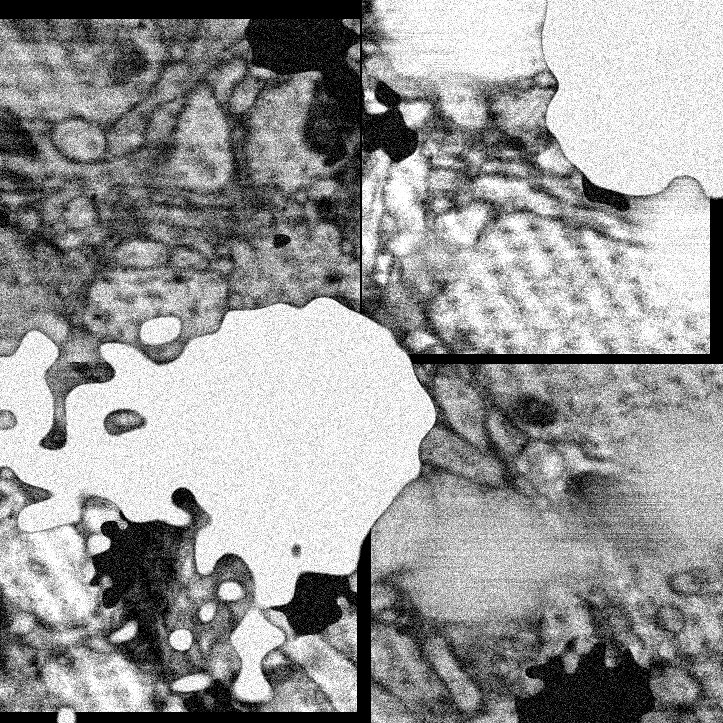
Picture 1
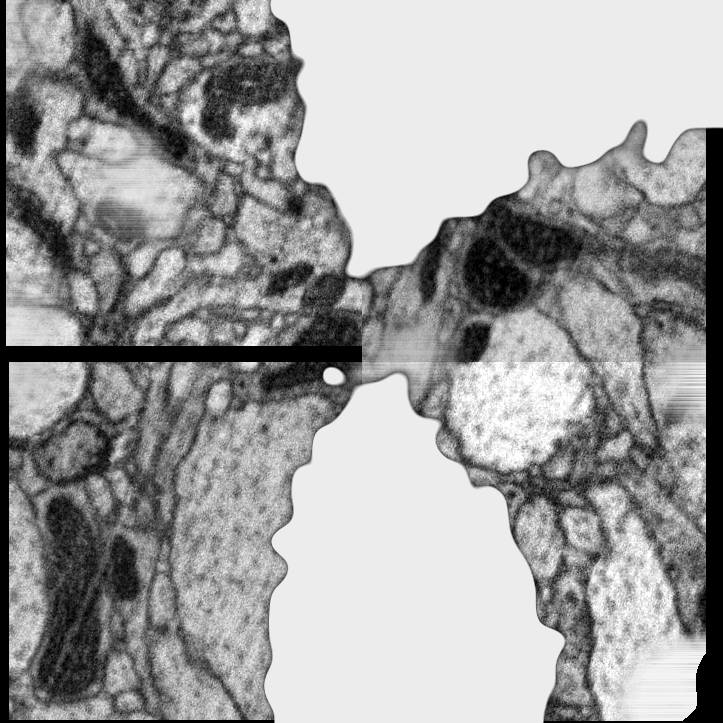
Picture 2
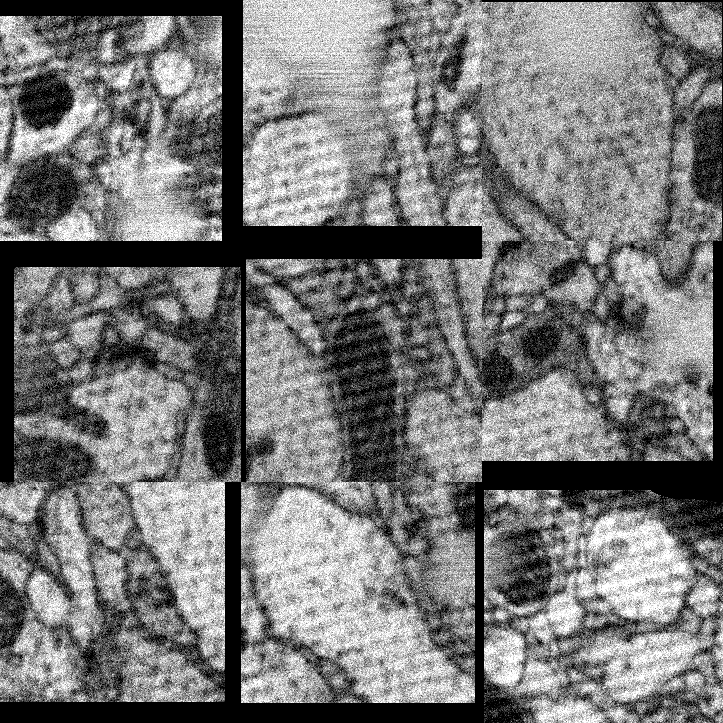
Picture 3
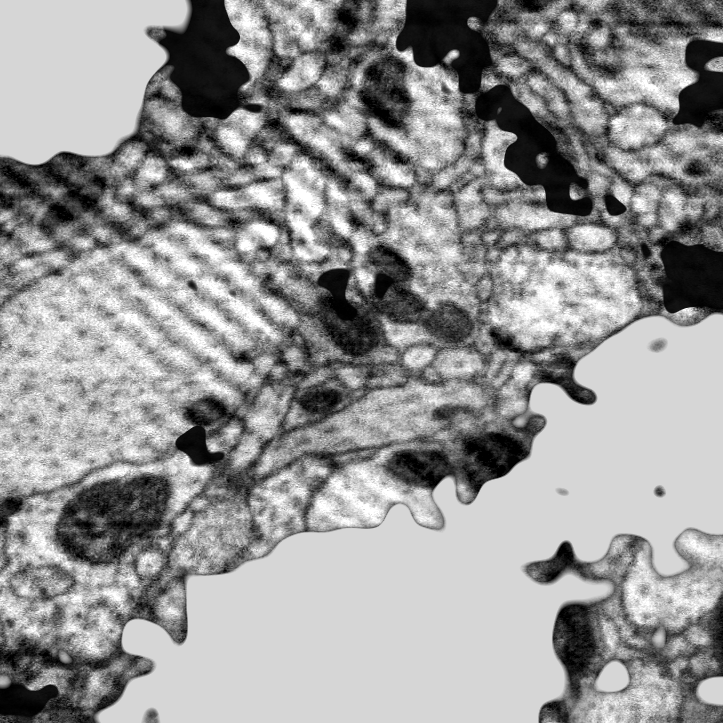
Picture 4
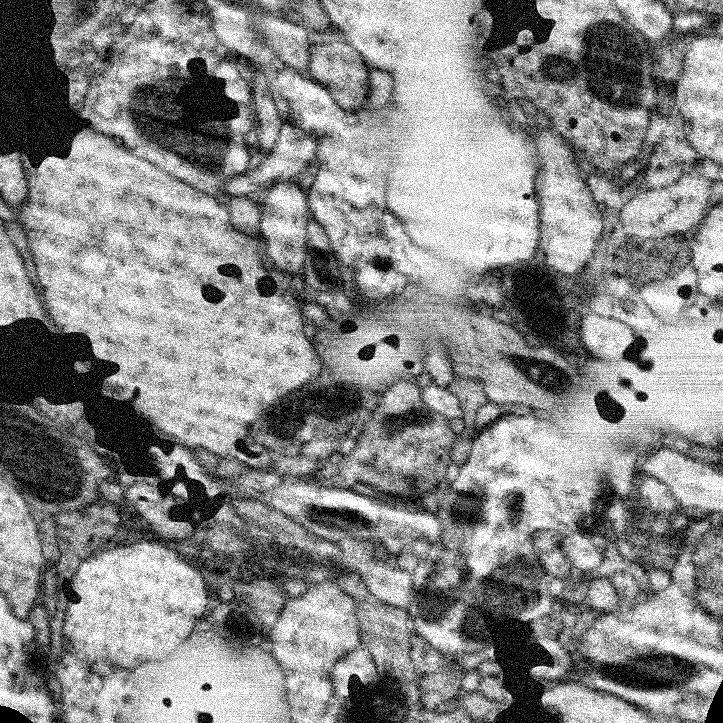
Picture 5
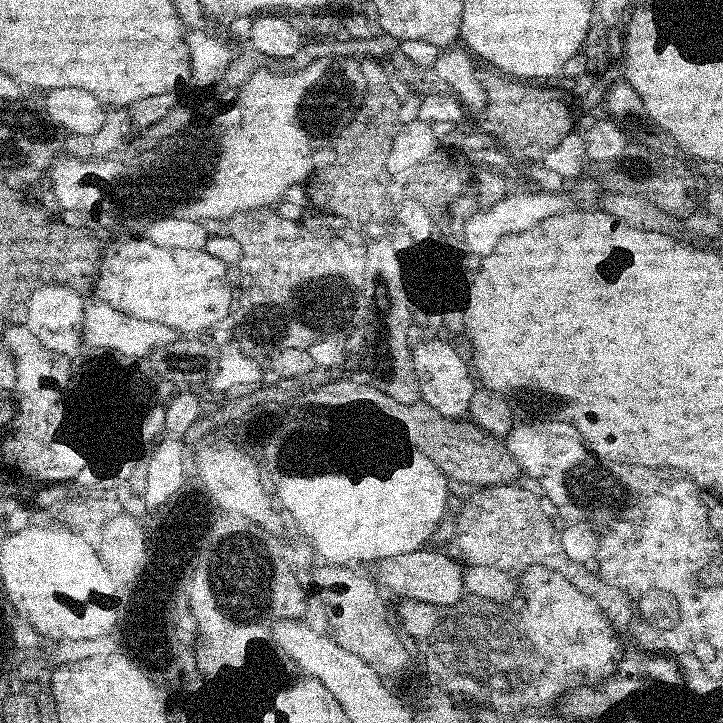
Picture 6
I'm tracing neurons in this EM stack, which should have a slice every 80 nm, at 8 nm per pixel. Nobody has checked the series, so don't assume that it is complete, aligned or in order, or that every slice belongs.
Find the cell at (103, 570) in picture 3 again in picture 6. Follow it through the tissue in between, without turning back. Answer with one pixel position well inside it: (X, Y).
(483, 580)

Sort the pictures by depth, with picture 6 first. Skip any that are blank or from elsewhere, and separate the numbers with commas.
6, 1, 4, 2, 5, 3

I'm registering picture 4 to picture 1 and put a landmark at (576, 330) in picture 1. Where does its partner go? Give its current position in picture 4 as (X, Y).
(132, 338)

